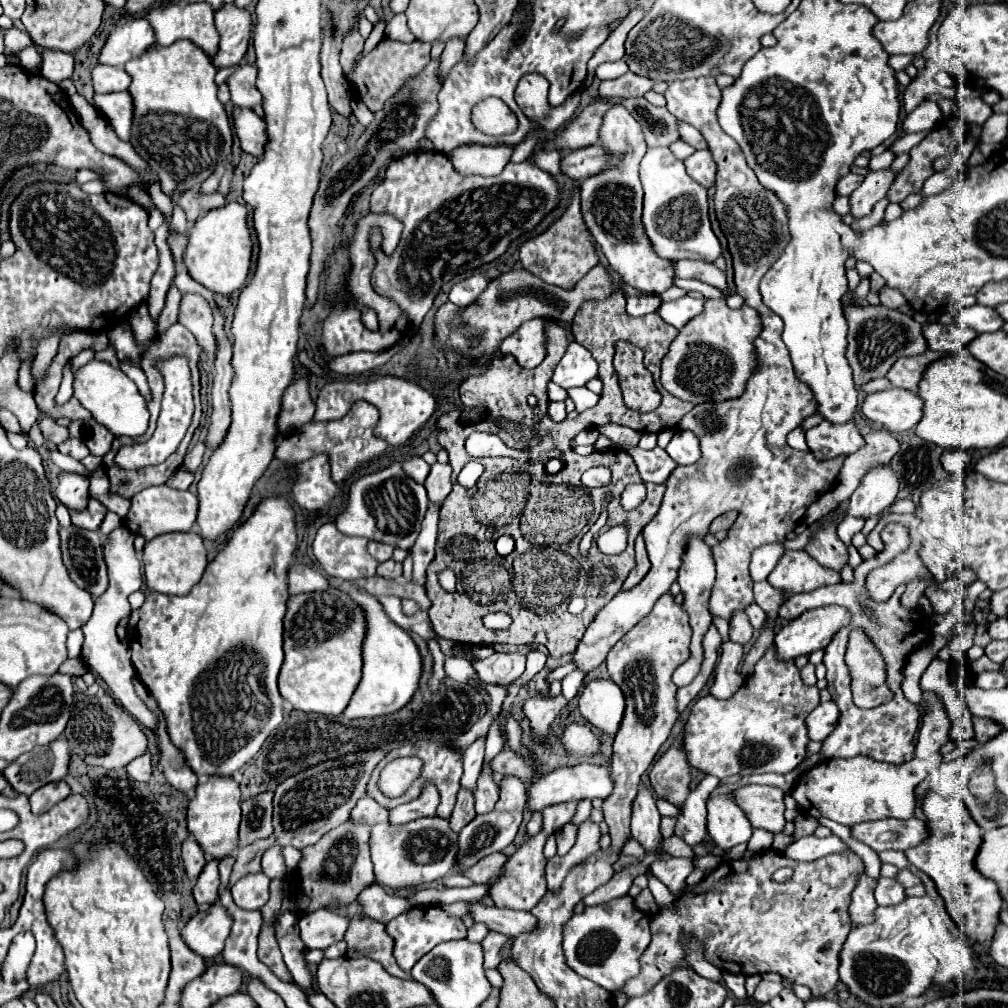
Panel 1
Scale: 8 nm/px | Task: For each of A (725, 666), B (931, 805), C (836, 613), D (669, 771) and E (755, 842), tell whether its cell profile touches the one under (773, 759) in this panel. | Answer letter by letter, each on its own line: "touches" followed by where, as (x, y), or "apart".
A: touches (721, 698)
B: apart
C: touches (778, 659)
D: touches (685, 751)
E: apart

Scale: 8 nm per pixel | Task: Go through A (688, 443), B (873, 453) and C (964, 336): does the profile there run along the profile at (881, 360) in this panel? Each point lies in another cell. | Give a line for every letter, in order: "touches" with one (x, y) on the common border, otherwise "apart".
A: apart
B: apart
C: touches (924, 337)

